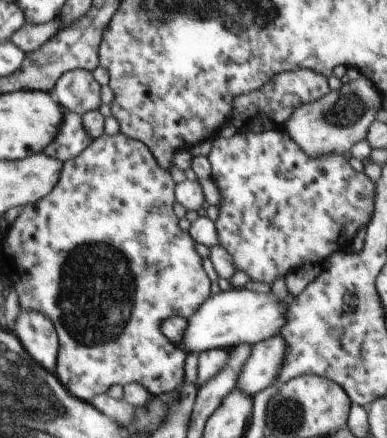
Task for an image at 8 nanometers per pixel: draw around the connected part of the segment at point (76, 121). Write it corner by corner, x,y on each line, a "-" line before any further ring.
63,109
63,124
55,140
44,150
46,155
65,163
79,156
89,144
92,136
83,128
82,116
73,114
70,110

